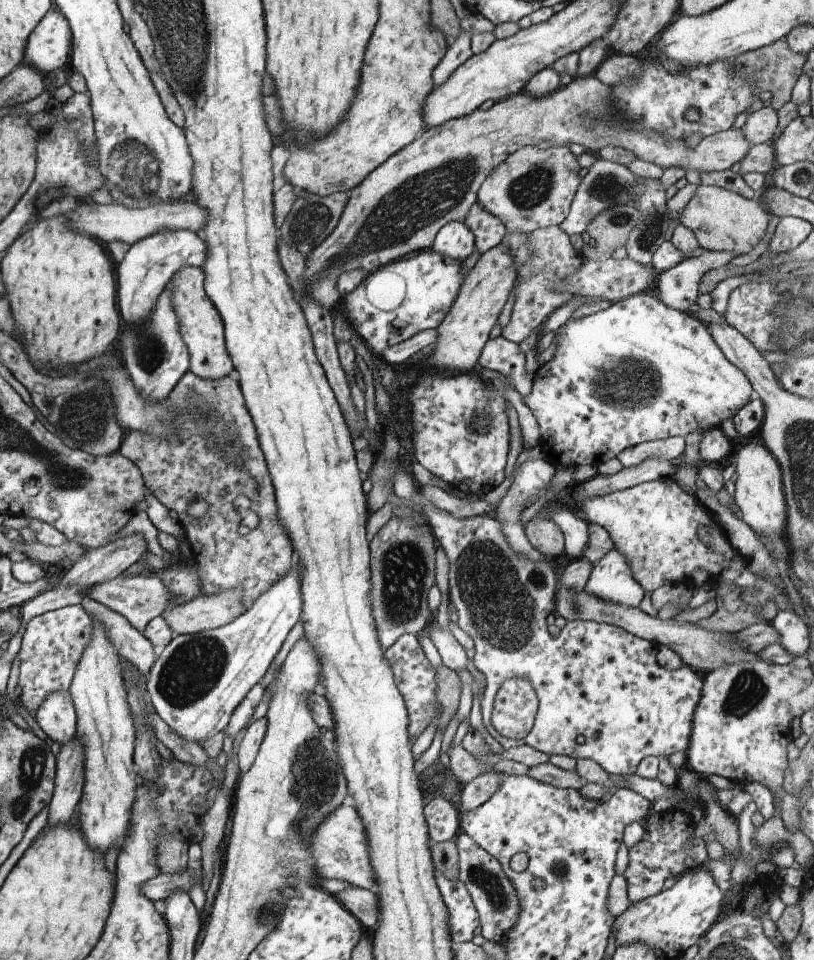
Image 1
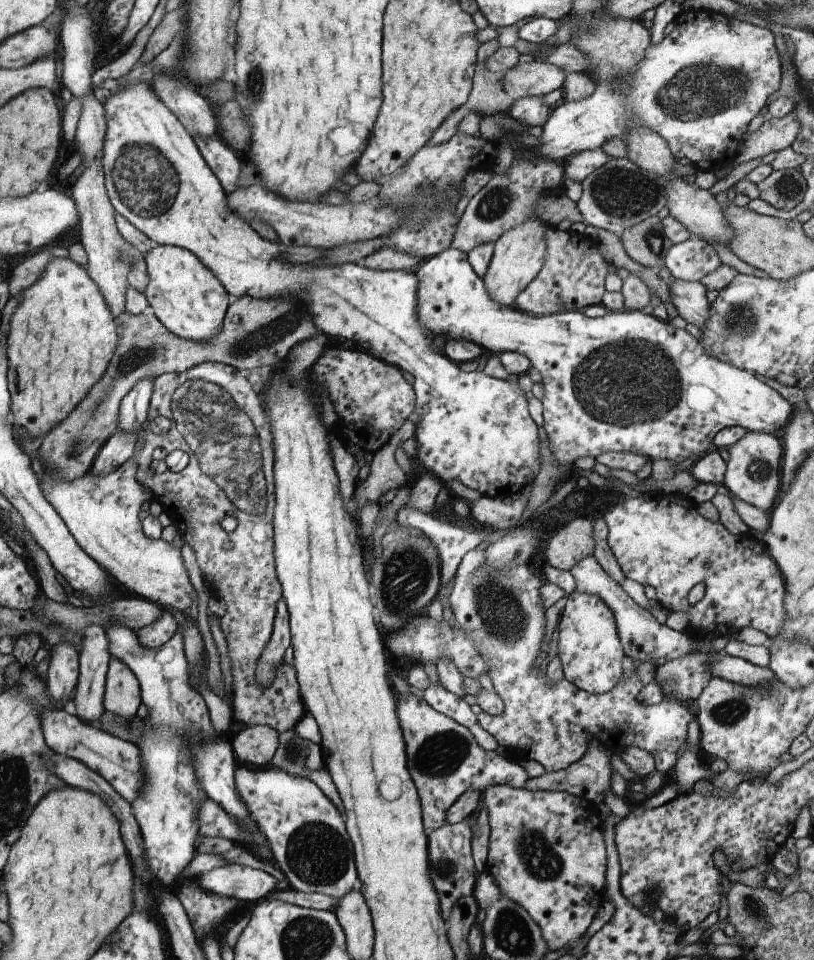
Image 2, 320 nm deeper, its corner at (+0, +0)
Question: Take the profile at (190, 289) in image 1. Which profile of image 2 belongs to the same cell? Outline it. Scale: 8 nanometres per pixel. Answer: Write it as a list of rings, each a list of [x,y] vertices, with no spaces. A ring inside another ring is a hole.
[[[173,245],[152,248],[145,256],[149,282],[144,296],[149,310],[159,322],[179,338],[196,343],[214,340],[225,322],[230,305],[228,292],[220,280],[190,250]]]

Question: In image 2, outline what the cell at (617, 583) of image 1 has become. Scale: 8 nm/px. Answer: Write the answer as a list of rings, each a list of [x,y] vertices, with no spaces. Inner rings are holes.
[[[572,592],[557,628],[557,656],[562,661],[564,678],[589,694],[603,694],[614,688],[622,678],[625,653],[618,635],[616,618],[606,602],[602,602],[602,598],[596,594]]]

